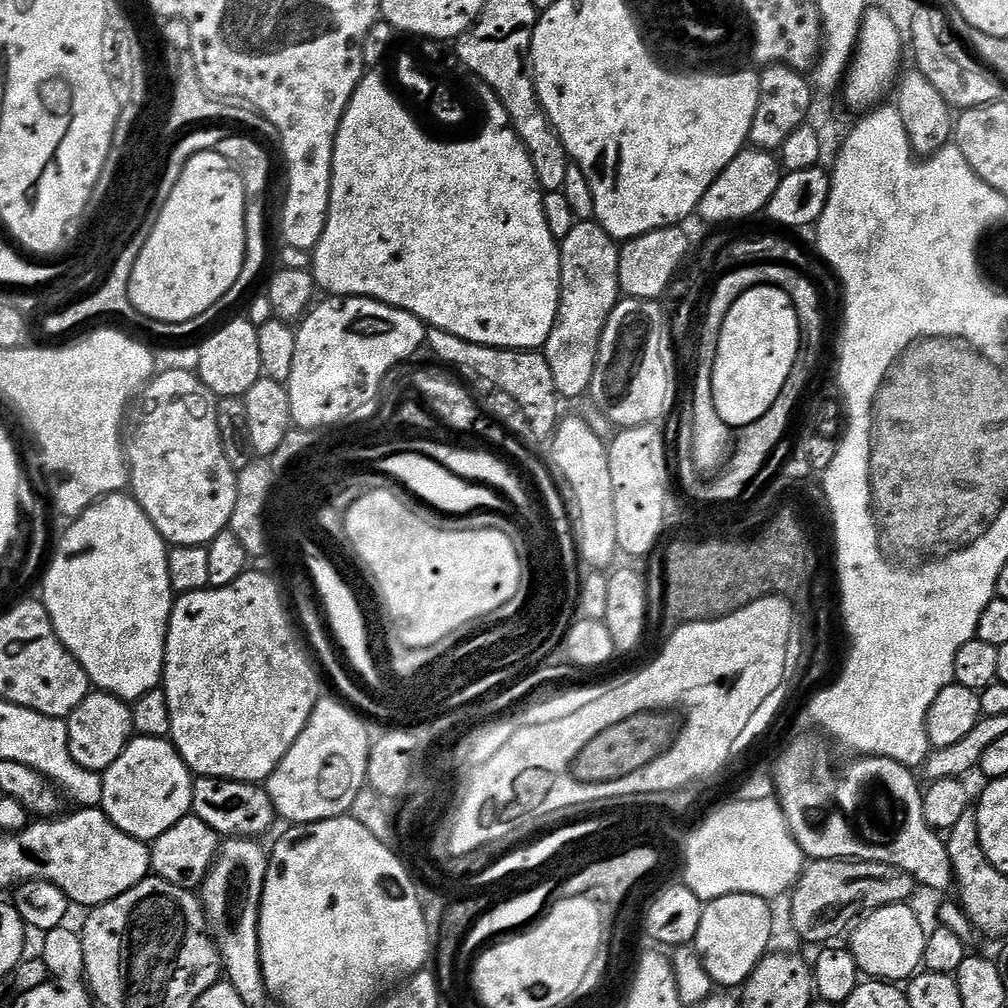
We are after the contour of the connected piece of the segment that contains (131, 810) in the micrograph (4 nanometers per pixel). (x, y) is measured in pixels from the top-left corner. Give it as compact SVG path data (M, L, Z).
M136 736L102 775L104 785L99 807L118 830L136 840L156 840L192 812L194 776L176 751L175 744L168 740Z

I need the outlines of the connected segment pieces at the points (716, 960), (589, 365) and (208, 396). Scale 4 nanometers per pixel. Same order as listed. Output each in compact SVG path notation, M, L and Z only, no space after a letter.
M730 894L703 905L694 947L713 985L720 987L721 984L724 990L739 989L760 959L769 955L768 944L771 945L773 939L768 903L765 897L754 894Z
M595 219L582 220L576 223L574 230L570 230L570 234L566 234L564 240L559 241L560 245L560 312L556 315L556 325L550 330L548 340L545 342L542 355L546 358L546 362L550 366L550 374L554 374L554 386L556 387L557 397L563 398L565 401L576 400L580 395L587 393L591 389L596 375L596 359L600 356L600 343L606 338L605 328L611 312L616 308L617 304L622 299L620 290L620 275L618 274L618 266L620 265L620 249L621 245L612 239L612 235L604 227L601 226Z
M173 366L172 376L156 380L151 391L152 400L156 400L156 416L152 416L152 424L148 424L148 436L140 440L140 452L132 452L131 495L169 545L207 546L231 525L238 475L230 462L226 462L226 454L222 450L216 413L217 397L201 382L195 371L187 372L182 366Z

